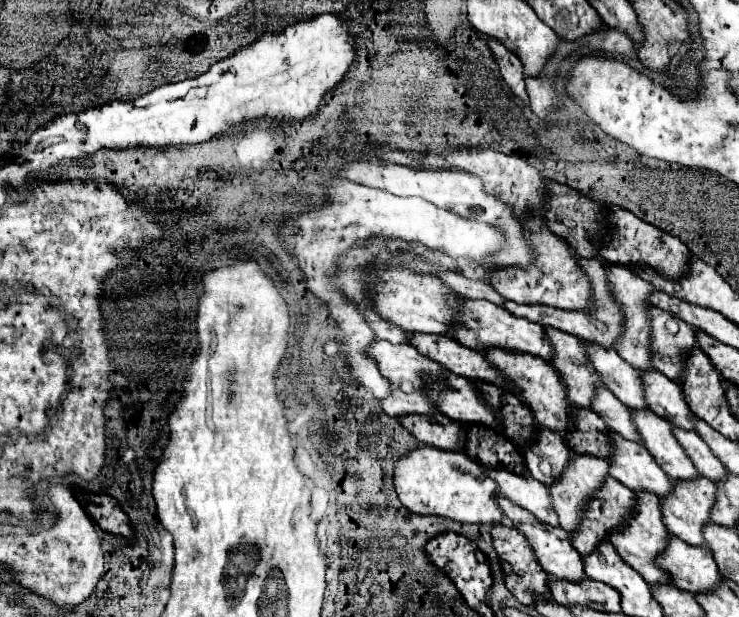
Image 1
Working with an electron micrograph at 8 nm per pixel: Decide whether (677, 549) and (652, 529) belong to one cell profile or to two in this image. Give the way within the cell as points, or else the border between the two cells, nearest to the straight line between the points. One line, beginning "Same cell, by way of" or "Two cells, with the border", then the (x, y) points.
Two cells, with the border (671, 535), (665, 550), (656, 558), (656, 564), (657, 567), (664, 569), (665, 573), (669, 574), (669, 577), (672, 577), (672, 584)

